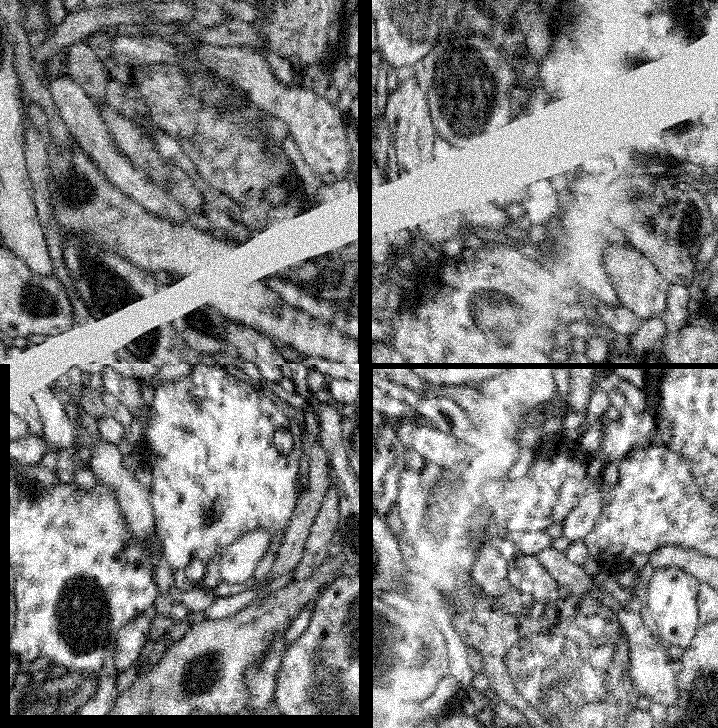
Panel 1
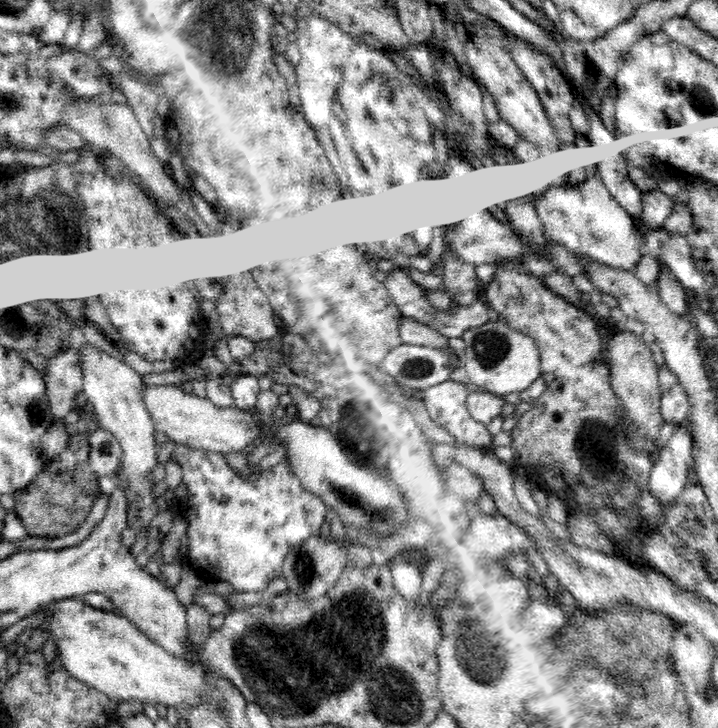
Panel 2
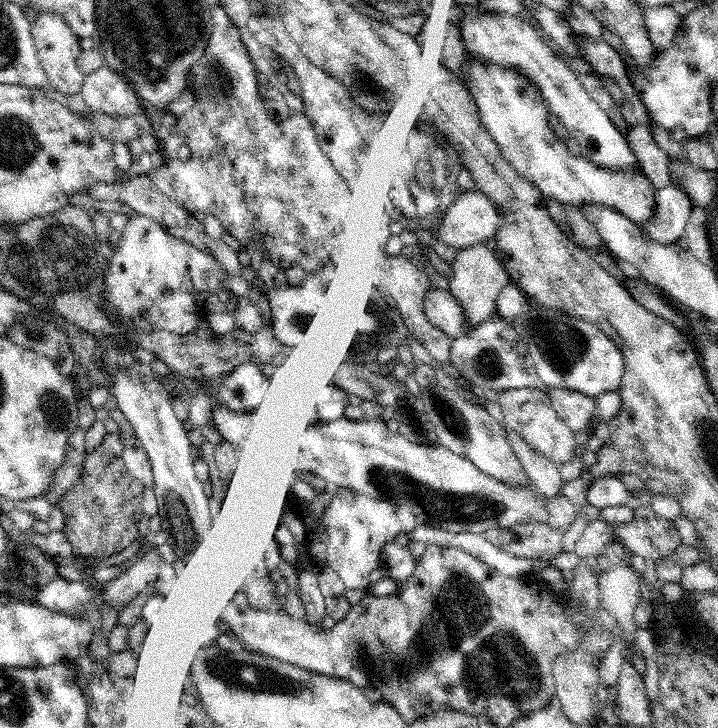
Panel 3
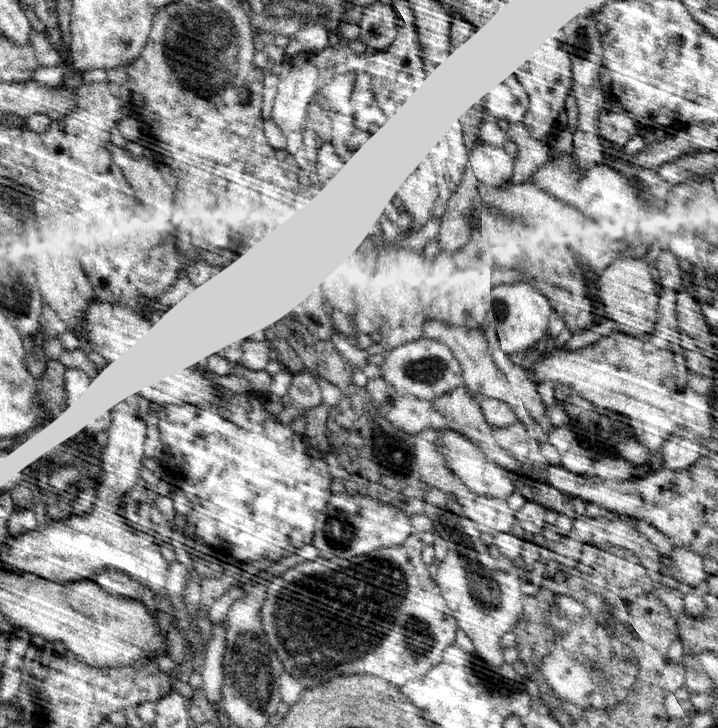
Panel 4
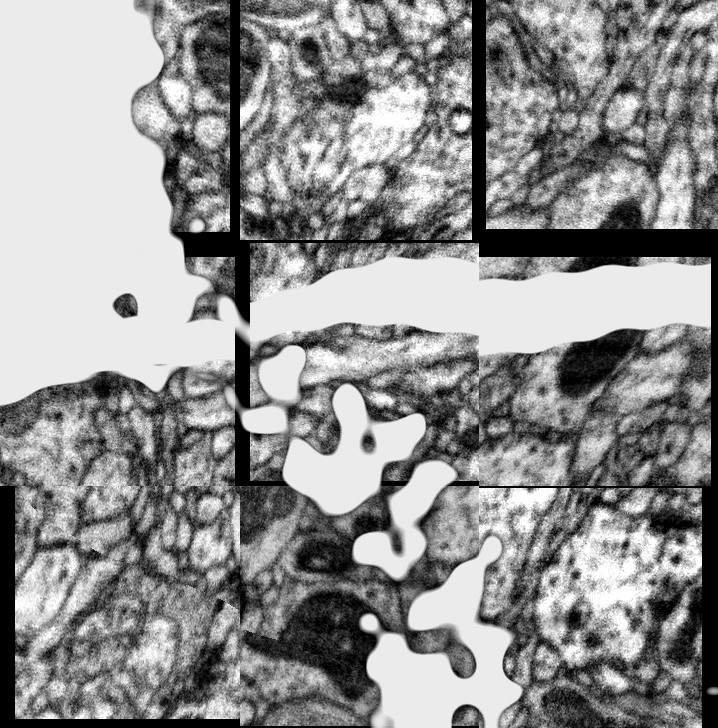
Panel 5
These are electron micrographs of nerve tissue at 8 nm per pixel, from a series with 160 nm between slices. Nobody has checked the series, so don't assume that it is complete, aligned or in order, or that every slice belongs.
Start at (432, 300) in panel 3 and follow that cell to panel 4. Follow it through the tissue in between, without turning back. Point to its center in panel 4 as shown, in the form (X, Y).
(482, 378)

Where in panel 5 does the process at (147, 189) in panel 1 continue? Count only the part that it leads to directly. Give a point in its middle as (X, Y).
(620, 112)

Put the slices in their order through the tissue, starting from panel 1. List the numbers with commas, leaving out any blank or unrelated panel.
1, 5, 4, 2, 3

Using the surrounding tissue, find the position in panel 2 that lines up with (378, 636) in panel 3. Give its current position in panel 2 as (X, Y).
(267, 643)

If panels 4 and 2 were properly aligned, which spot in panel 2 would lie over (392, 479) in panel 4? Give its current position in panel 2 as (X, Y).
(368, 497)

